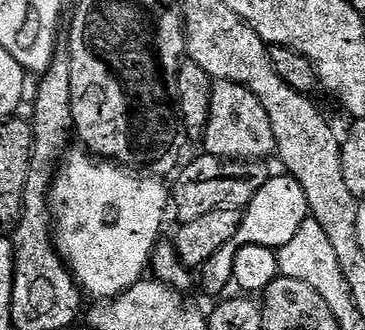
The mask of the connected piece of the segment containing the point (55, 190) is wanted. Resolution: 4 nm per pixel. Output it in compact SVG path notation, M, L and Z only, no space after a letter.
M85 150L71 151L61 161L50 185L50 215L54 242L58 253L66 261L67 268L74 275L87 297L95 296L98 302L112 300L127 292L137 280L147 275L154 246L159 243L162 232L162 219L168 216L168 205L172 196L161 179L153 175L137 176L129 172L129 167L119 166L105 158L95 158Z

